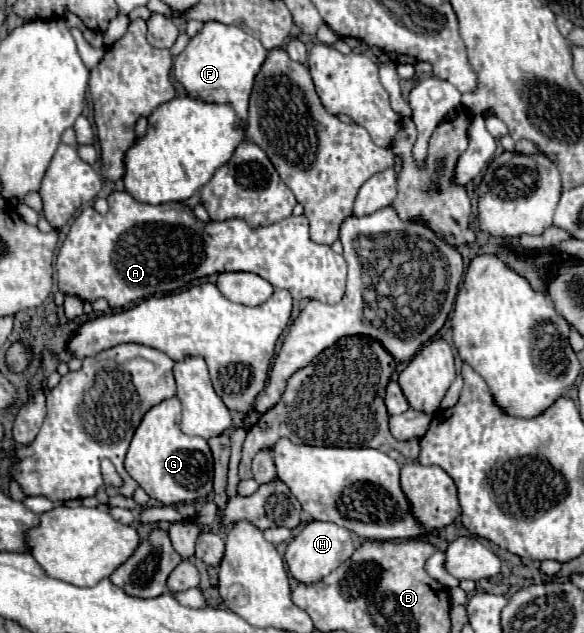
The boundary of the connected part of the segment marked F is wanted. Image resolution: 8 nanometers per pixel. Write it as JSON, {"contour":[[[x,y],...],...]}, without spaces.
{"contour":[[[206,22],[186,46],[186,50],[174,58],[174,78],[184,86],[190,98],[230,104],[238,116],[238,128],[246,128],[248,122],[248,100],[252,94],[254,78],[260,72],[268,50],[238,26],[224,26],[220,22]]]}

